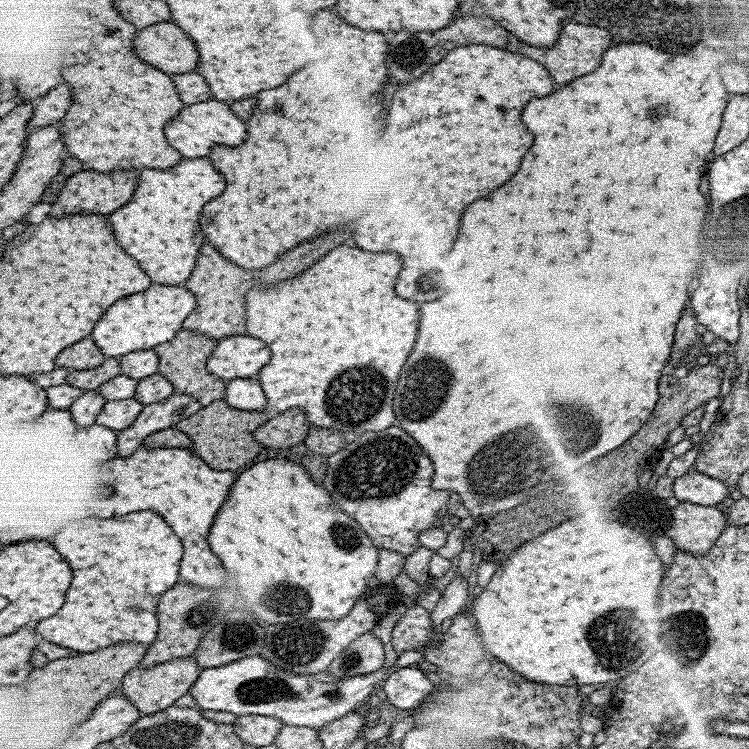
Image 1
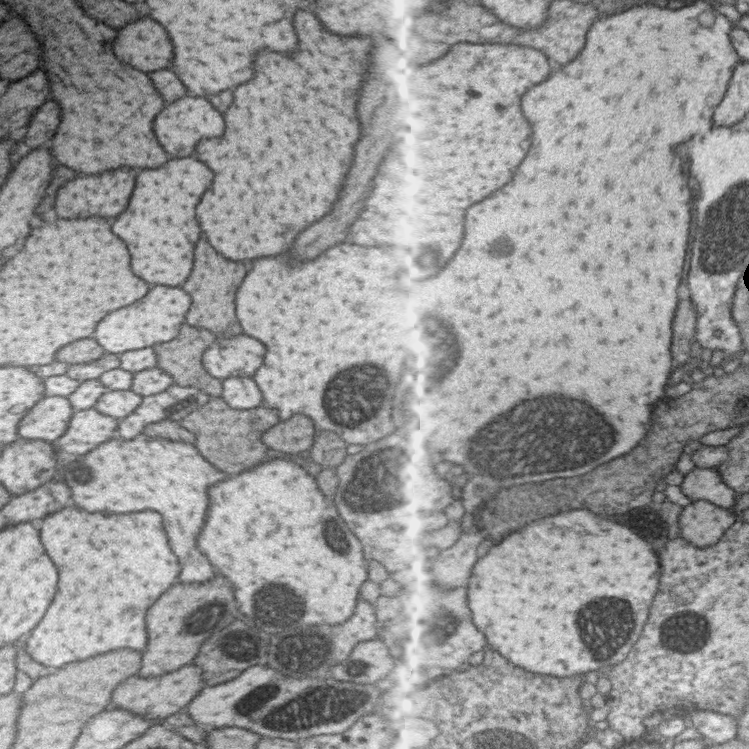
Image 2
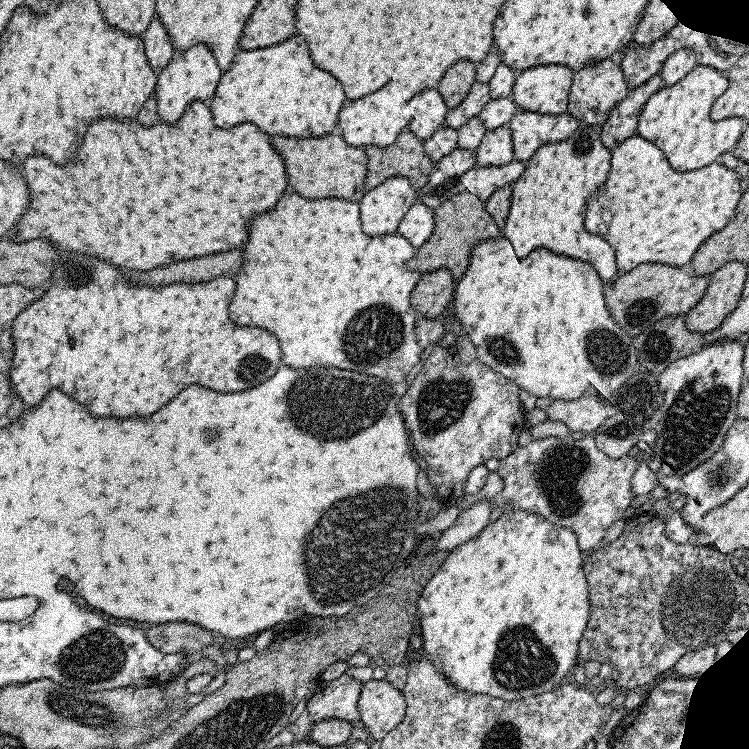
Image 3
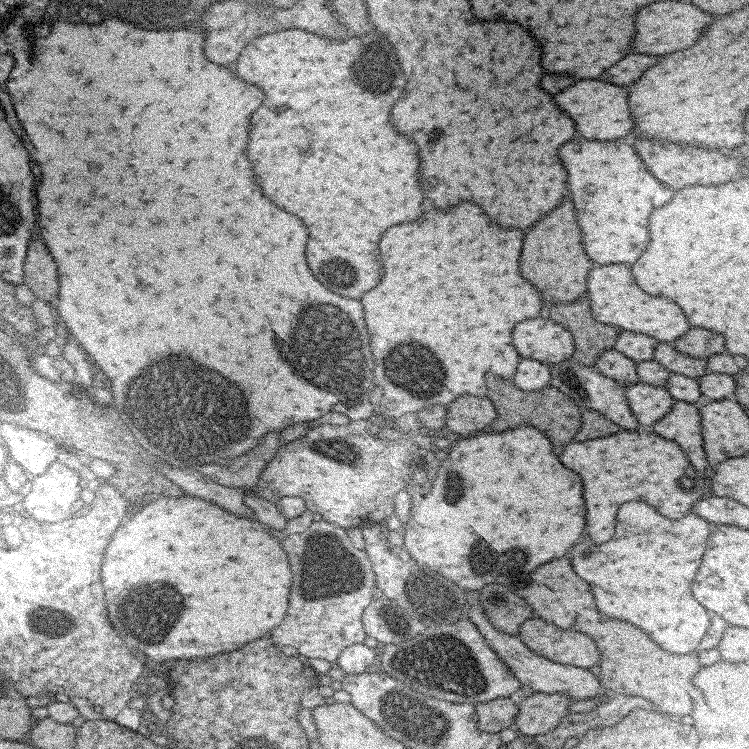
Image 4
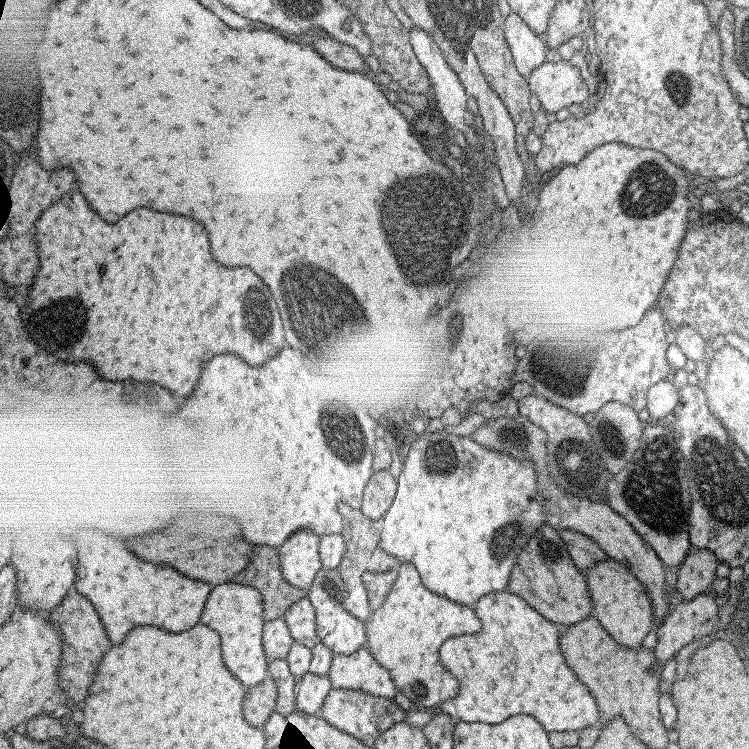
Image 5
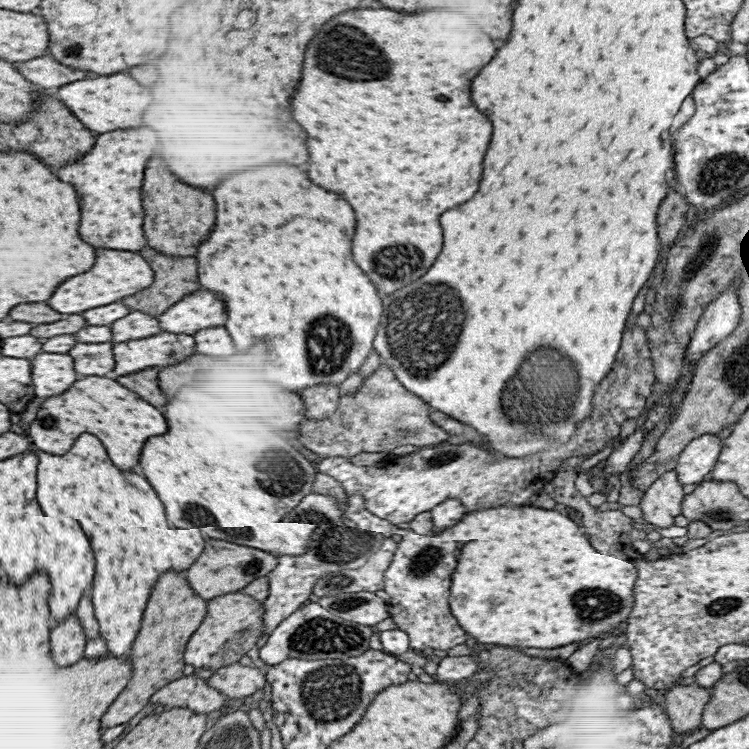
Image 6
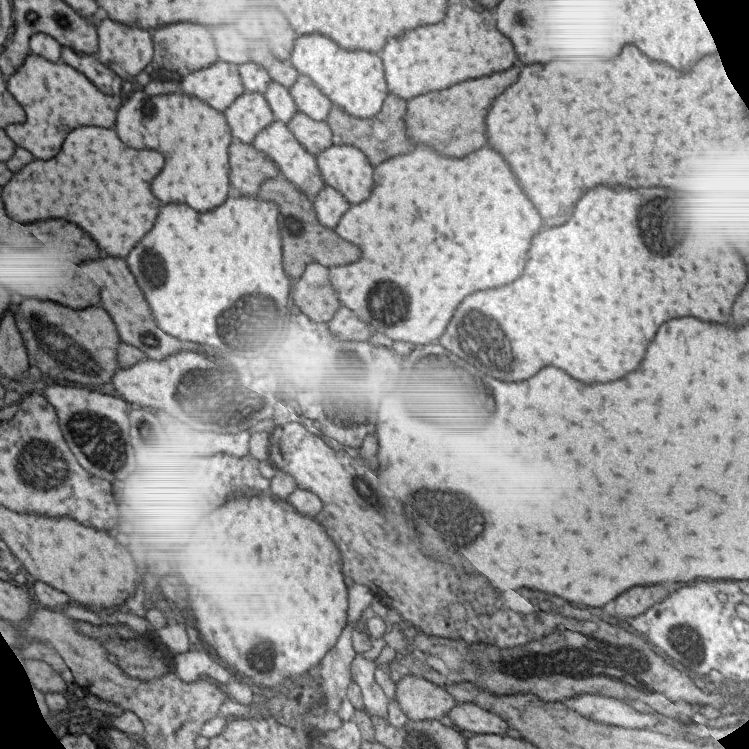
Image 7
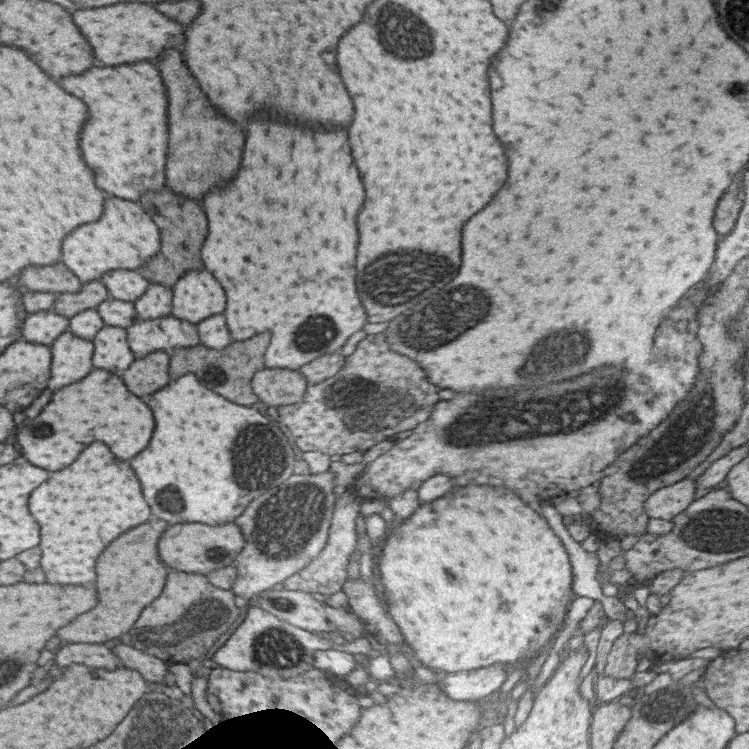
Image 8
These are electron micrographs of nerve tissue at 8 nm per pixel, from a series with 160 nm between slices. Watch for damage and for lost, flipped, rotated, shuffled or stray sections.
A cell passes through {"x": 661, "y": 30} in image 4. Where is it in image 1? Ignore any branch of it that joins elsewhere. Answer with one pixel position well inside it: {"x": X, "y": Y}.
{"x": 163, "y": 45}

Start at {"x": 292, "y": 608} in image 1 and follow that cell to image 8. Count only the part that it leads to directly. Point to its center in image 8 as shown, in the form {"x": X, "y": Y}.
{"x": 206, "y": 456}

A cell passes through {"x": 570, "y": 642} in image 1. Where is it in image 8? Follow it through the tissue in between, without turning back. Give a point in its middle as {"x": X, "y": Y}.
{"x": 487, "y": 576}

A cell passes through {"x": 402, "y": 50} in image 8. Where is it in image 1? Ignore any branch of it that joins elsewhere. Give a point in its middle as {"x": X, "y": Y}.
{"x": 452, "y": 137}

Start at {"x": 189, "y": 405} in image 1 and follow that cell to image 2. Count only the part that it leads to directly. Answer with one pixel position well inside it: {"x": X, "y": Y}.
{"x": 176, "y": 402}

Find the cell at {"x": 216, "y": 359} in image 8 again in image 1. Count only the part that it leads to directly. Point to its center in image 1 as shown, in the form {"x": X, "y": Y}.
{"x": 223, "y": 432}

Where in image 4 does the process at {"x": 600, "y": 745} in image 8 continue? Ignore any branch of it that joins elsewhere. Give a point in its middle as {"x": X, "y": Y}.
{"x": 50, "y": 735}

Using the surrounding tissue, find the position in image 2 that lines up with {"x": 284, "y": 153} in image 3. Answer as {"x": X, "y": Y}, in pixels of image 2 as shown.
{"x": 209, "y": 236}

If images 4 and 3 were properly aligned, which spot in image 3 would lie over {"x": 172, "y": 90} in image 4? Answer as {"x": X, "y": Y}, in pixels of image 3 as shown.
{"x": 18, "y": 456}

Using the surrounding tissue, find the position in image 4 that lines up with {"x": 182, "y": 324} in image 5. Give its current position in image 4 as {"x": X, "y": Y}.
{"x": 365, "y": 188}

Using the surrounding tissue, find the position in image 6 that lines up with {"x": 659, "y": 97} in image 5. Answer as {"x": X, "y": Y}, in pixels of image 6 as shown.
{"x": 700, "y": 602}

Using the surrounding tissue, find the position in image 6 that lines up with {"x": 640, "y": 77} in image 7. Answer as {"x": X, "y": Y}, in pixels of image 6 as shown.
{"x": 190, "y": 14}

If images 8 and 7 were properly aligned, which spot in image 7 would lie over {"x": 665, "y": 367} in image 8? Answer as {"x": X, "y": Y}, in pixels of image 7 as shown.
{"x": 530, "y": 621}

